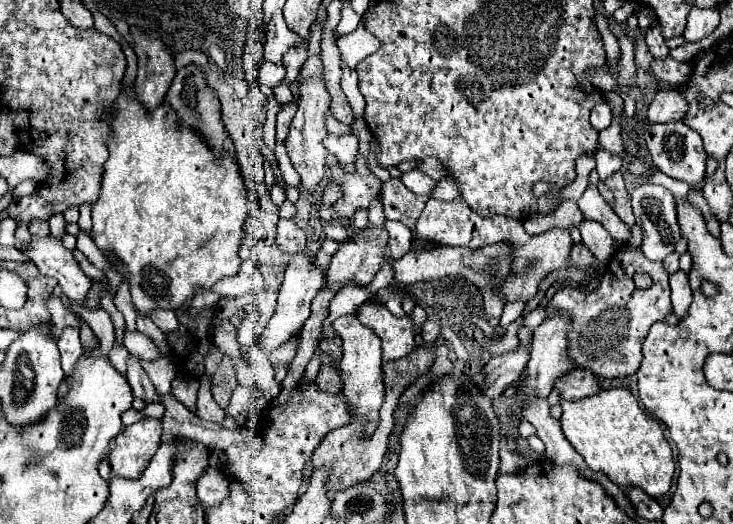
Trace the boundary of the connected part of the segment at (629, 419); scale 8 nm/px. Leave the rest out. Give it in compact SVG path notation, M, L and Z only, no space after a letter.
M602 389L598 395L584 397L580 401L560 401L564 413L560 419L562 431L570 445L584 457L586 465L594 473L604 473L618 487L640 487L650 497L660 497L668 493L674 477L674 457L672 449L664 437L660 423L650 417L636 401L636 397L628 389Z

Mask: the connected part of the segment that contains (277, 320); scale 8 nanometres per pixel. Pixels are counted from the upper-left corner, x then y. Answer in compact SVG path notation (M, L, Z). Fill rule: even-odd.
M306 249L298 255L294 255L286 267L286 273L284 273L284 281L282 281L282 287L278 291L278 305L276 305L276 313L272 315L272 319L268 321L262 337L260 337L260 345L266 353L270 353L272 349L276 349L278 345L282 345L284 341L288 341L292 337L292 333L296 333L304 321L310 317L310 303L312 299L316 297L316 293L324 287L324 277L326 277L326 271L320 269L314 259L312 259L312 253Z

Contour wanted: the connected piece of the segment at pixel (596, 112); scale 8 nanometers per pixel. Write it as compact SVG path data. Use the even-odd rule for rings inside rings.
M606 101L598 103L592 111L590 111L590 121L594 123L594 127L608 127L612 123L612 113L610 113L610 105ZM602 123L602 125L596 125Z

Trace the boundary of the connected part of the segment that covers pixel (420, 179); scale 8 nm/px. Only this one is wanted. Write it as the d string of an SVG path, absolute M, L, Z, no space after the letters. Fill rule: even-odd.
M412 169L408 173L402 173L402 183L416 195L428 195L434 187L434 179L428 177L426 173L422 173L420 169Z

